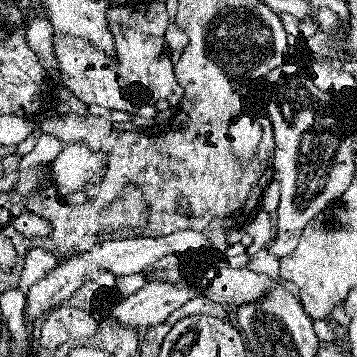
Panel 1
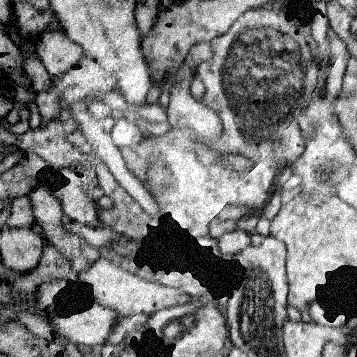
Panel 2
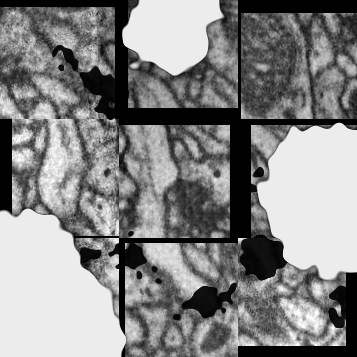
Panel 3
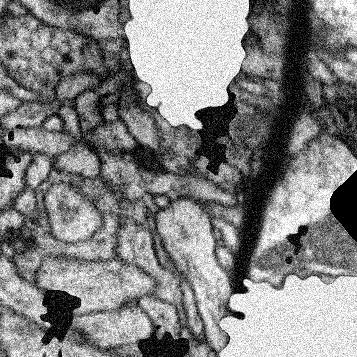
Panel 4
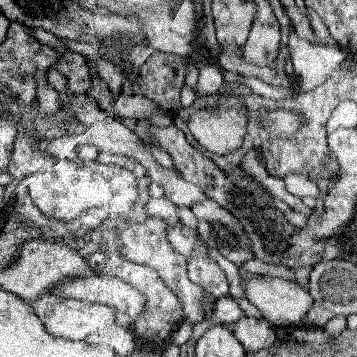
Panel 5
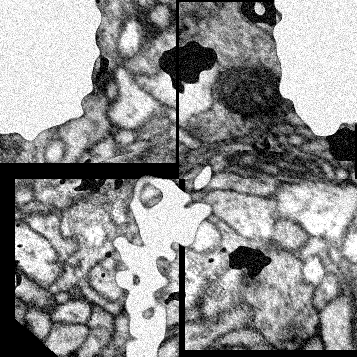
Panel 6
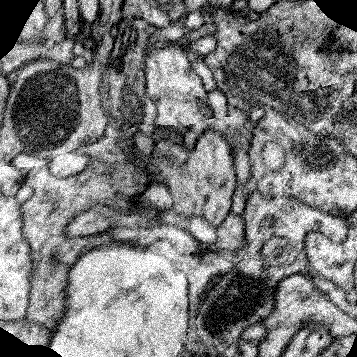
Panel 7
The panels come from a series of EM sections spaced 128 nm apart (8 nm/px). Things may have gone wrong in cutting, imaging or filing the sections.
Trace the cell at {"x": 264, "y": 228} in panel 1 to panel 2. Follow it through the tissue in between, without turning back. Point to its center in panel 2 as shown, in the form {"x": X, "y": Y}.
{"x": 232, "y": 242}

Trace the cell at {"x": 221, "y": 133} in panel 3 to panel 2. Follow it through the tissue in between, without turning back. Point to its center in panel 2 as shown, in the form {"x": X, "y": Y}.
{"x": 184, "y": 112}

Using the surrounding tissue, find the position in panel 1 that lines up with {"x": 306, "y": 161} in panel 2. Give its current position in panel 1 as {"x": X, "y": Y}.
{"x": 292, "y": 147}

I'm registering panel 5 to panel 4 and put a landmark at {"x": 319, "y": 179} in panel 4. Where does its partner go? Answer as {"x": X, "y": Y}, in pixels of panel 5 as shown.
{"x": 352, "y": 173}

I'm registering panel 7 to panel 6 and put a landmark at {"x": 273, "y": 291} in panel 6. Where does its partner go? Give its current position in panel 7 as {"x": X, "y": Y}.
{"x": 258, "y": 80}

